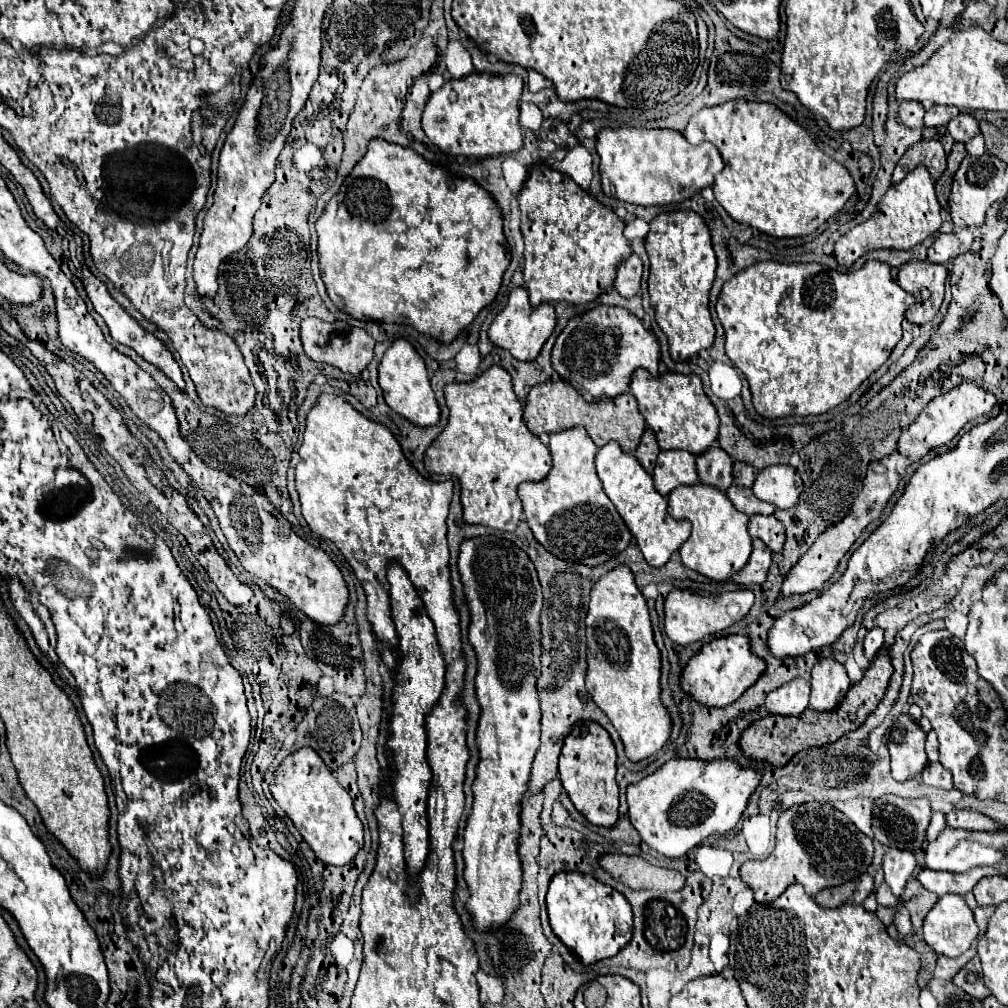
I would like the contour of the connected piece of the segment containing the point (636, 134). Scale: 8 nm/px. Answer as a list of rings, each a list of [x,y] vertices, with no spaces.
[[[636,127],[602,129],[598,133],[596,149],[600,155],[600,177],[602,177],[604,193],[608,197],[634,203],[634,205],[680,203],[684,199],[690,199],[704,187],[712,185],[714,177],[724,169],[724,161],[712,143],[702,143],[700,147],[694,147],[686,141],[682,133],[670,131],[670,129],[636,129]]]

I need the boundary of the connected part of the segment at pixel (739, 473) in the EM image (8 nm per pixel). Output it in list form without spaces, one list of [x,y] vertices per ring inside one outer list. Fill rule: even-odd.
[[[736,461],[734,463],[734,483],[738,487],[750,487],[756,479],[756,469],[748,463],[742,463],[742,461]]]

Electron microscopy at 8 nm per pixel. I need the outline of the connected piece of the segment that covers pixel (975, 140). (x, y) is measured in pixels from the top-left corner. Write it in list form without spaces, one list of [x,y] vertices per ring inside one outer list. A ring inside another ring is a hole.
[[[982,135],[972,137],[972,139],[966,143],[966,151],[968,151],[968,155],[980,157],[980,155],[986,151],[986,149],[984,149],[984,137],[982,137]]]

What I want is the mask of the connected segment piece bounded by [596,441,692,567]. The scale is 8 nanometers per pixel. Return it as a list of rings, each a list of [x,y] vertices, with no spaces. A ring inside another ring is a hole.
[[[616,441],[606,443],[596,455],[596,471],[602,481],[602,487],[610,501],[616,505],[620,517],[628,525],[630,533],[634,535],[644,559],[652,567],[662,567],[672,551],[676,551],[686,537],[690,535],[692,523],[688,519],[674,519],[668,513],[668,501],[660,493],[656,493],[652,477],[642,469],[634,455],[628,455],[620,449]]]

